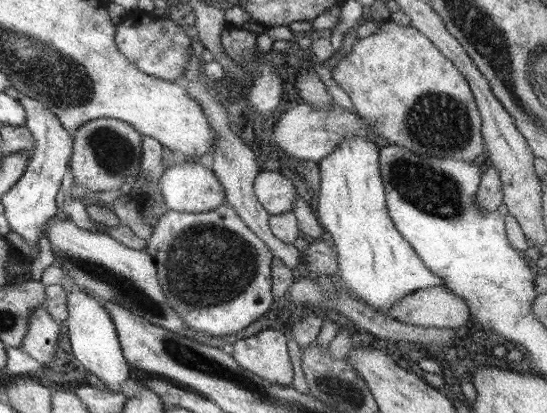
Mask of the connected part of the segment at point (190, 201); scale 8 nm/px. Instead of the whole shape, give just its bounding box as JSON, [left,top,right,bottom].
[158,157,225,214]

